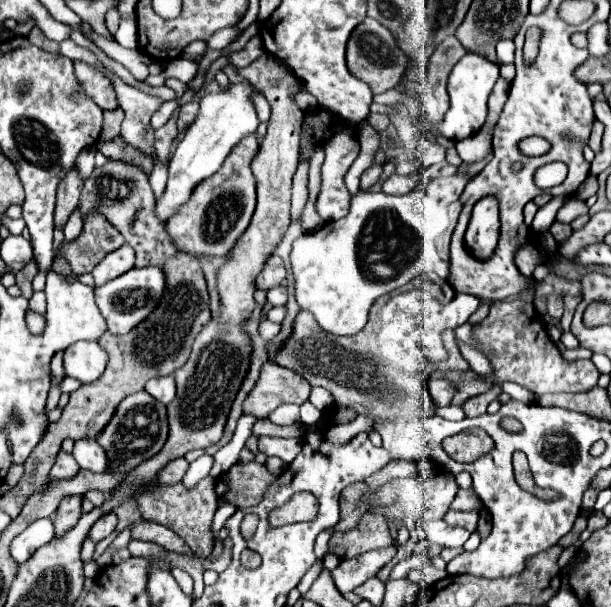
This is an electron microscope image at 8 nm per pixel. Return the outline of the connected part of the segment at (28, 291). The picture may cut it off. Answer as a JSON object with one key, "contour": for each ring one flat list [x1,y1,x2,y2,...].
{"contour":[[32,258,20,272,16,272,16,284,18,284,18,288,22,290,22,294,26,296,26,298,32,298,32,280,34,280,34,276,38,274,38,268,36,268,36,260]]}

